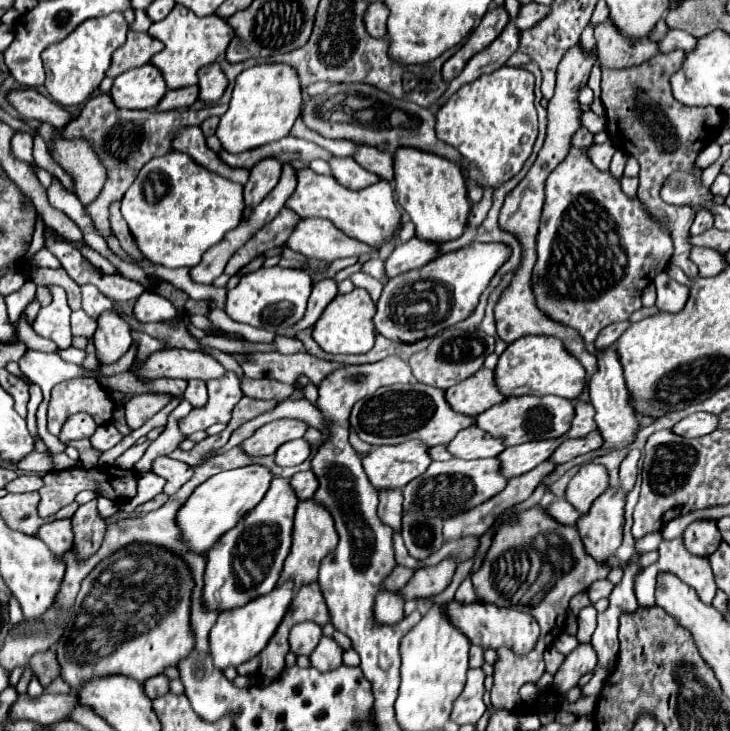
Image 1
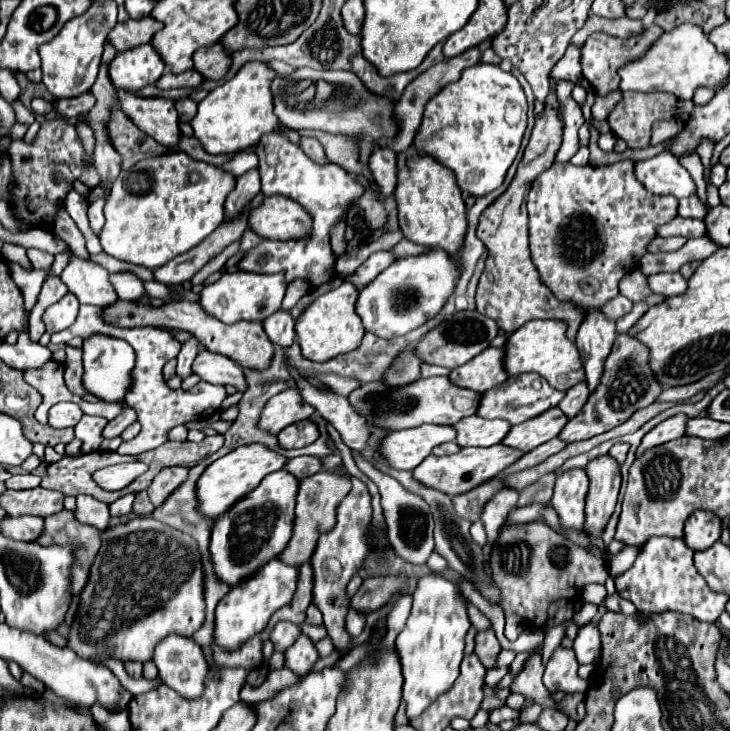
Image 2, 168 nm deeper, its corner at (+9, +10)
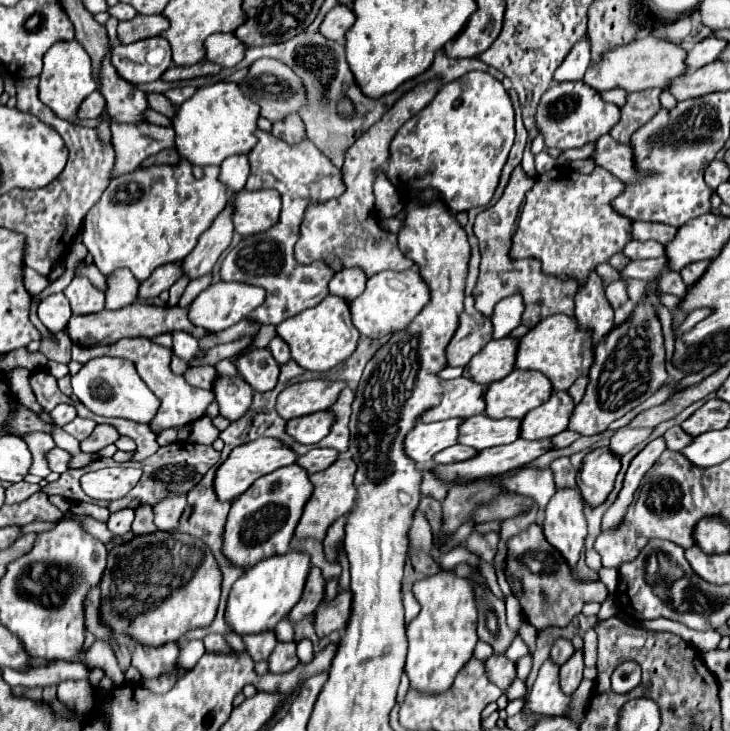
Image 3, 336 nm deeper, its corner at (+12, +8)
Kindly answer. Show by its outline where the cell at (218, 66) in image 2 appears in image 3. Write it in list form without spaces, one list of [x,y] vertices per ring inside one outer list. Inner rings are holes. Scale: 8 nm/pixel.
[[[214,34],[204,42],[206,60],[222,68],[234,68],[242,58],[246,46],[234,34]]]

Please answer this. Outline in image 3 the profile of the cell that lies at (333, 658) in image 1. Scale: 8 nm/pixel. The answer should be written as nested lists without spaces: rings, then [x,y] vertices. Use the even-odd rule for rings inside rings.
[[[280,642],[276,650],[270,654],[268,662],[270,662],[270,672],[284,674],[294,670],[300,664],[296,656],[296,642]]]

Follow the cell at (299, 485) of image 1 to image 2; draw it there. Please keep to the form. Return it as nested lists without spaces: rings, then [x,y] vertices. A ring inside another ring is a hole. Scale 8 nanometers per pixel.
[[[299,456],[285,464],[285,470],[291,472],[293,476],[297,476],[299,480],[303,480],[311,474],[317,474],[321,468],[323,468],[321,458],[317,458],[317,456]]]

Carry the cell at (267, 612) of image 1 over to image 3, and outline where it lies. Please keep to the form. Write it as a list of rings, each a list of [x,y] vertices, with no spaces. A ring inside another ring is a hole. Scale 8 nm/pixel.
[[[290,550],[282,556],[272,556],[268,560],[260,560],[256,566],[248,568],[234,582],[230,596],[228,596],[224,620],[230,626],[230,630],[240,636],[274,630],[274,626],[282,618],[286,618],[286,614],[300,600],[308,570],[310,570],[310,558],[296,550]]]

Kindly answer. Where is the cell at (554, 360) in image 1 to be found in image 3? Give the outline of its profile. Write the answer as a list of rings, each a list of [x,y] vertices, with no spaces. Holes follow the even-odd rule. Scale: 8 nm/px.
[[[556,314],[538,322],[518,340],[514,368],[542,372],[552,382],[552,388],[560,392],[560,390],[568,390],[580,376],[588,376],[592,360],[594,360],[594,348],[590,334],[578,330],[576,318]]]

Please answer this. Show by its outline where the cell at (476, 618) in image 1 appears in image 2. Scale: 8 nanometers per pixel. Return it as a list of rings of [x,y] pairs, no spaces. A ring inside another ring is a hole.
[[[487,630],[487,632],[479,632],[477,634],[477,646],[475,646],[475,654],[479,656],[481,664],[491,670],[491,668],[497,668],[497,656],[501,652],[501,644],[499,640],[495,638],[495,632],[493,630]]]

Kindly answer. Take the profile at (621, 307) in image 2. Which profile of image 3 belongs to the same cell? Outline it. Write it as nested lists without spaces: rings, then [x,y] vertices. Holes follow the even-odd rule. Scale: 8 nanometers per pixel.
[[[618,280],[618,282],[612,282],[608,288],[606,288],[606,298],[610,302],[610,306],[616,310],[620,308],[622,304],[628,302],[628,296],[626,296],[626,282],[624,280]]]

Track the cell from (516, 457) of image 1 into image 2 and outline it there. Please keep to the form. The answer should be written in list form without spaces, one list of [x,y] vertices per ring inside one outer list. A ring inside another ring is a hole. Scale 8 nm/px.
[[[559,406],[549,408],[547,412],[543,412],[543,416],[535,416],[535,420],[527,420],[523,424],[513,426],[511,432],[505,436],[503,444],[511,448],[519,448],[521,452],[529,452],[539,444],[559,436],[559,432],[567,422],[569,418],[563,416]]]

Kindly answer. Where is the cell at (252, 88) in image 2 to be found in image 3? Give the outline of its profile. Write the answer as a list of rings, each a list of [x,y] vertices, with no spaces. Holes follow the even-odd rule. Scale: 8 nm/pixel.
[[[218,82],[198,90],[190,100],[186,100],[180,108],[174,122],[176,132],[176,148],[180,156],[188,158],[192,166],[202,168],[208,164],[220,164],[224,158],[234,154],[248,154],[258,138],[258,118],[260,106],[248,100],[242,88],[236,82]],[[202,92],[202,104],[200,104]]]

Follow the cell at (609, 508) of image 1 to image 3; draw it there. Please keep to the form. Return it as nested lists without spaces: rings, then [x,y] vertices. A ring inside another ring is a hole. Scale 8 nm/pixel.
[[[596,448],[586,454],[578,474],[576,484],[588,506],[600,506],[614,488],[616,474],[620,470],[620,456],[612,454],[608,448]]]

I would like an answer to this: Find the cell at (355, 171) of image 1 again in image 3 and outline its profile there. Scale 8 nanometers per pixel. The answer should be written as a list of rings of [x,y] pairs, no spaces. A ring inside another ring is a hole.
[[[296,114],[288,116],[284,122],[274,122],[272,134],[274,134],[276,138],[286,140],[288,144],[300,144],[302,140],[306,140],[304,122],[302,122],[300,116],[296,116]]]

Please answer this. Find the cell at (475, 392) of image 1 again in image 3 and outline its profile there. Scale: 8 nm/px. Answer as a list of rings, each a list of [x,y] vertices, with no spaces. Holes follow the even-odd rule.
[[[514,338],[490,340],[466,366],[468,378],[478,384],[492,384],[502,380],[506,374],[514,370],[514,354],[516,354]]]

